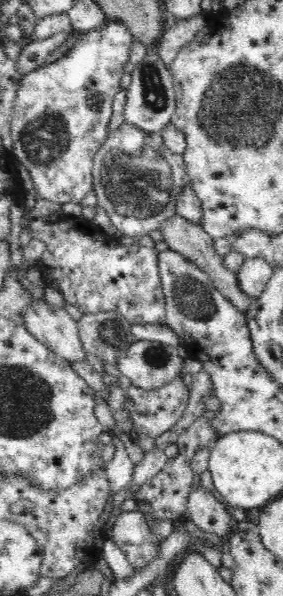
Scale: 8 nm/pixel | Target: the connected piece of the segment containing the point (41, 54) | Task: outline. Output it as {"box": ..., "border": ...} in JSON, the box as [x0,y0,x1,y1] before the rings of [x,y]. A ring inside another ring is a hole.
{"box":[17,30,75,75],"border":[[[74,30],[60,31],[45,40],[30,40],[28,45],[25,45],[21,50],[17,60],[19,73],[25,75],[43,67],[45,58],[71,37],[72,34],[75,34]]]}

